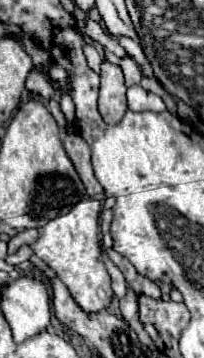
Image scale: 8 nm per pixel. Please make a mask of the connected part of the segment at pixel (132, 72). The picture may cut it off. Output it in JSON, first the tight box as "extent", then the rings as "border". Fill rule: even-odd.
{"extent":[104,51,140,87],"border":[[[105,51],[104,57],[105,60],[117,64],[121,67],[124,74],[125,85],[127,87],[138,84],[140,82],[140,69],[131,57],[125,56],[120,58],[109,51]]]}

